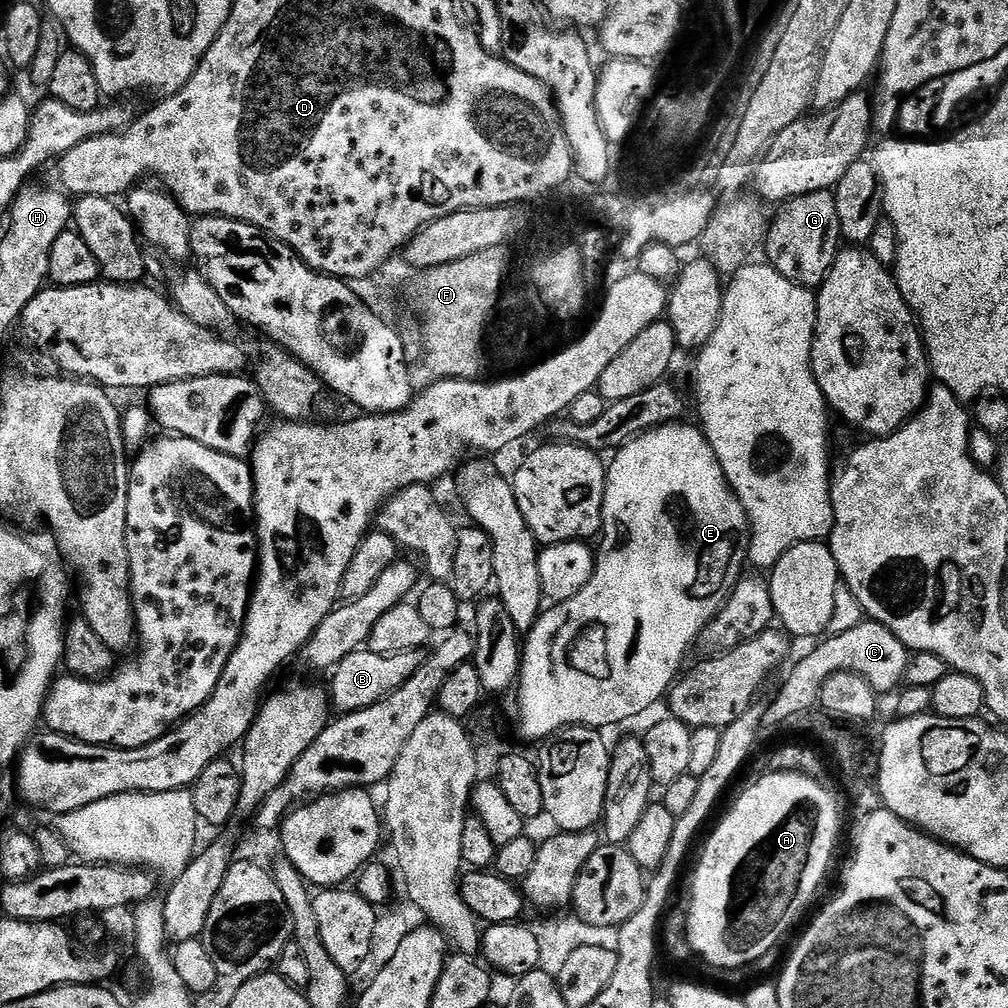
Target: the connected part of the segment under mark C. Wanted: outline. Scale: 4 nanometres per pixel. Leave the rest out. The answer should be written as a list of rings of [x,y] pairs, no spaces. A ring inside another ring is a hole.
[[[871,618],[861,620],[854,630],[846,634],[828,636],[821,639],[813,652],[808,652],[792,668],[792,673],[784,680],[780,693],[772,700],[772,705],[764,708],[763,727],[780,728],[791,720],[799,721],[817,707],[820,698],[820,687],[839,672],[853,672],[870,682],[878,694],[895,693],[904,684],[904,675],[908,669],[910,650],[886,626]]]

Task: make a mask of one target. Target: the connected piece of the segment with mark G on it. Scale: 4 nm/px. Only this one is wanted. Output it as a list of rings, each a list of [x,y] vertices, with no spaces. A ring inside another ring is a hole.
[[[831,191],[811,192],[779,205],[776,217],[771,217],[762,245],[768,251],[767,263],[776,269],[782,278],[801,284],[804,288],[819,289],[834,266],[836,253],[842,247],[838,226],[838,206]]]

